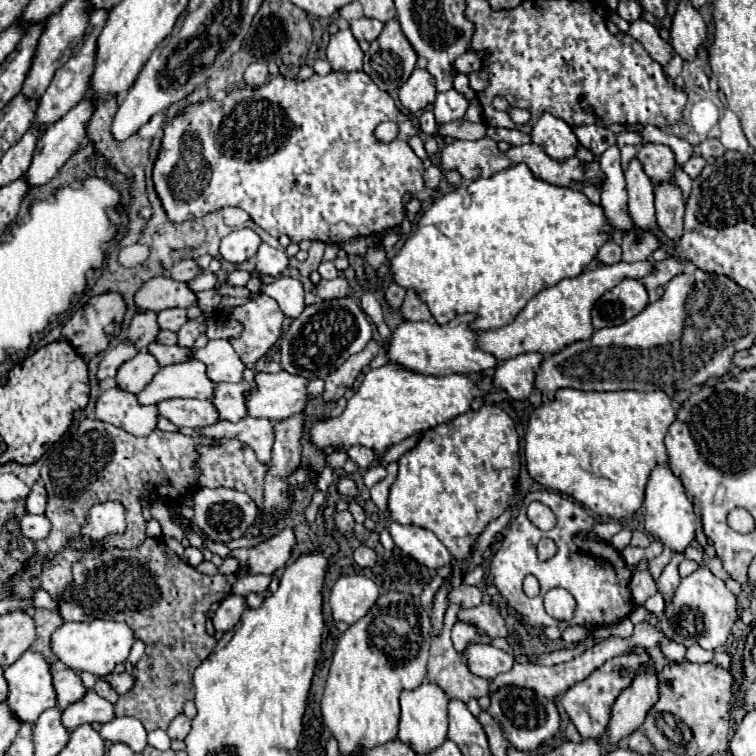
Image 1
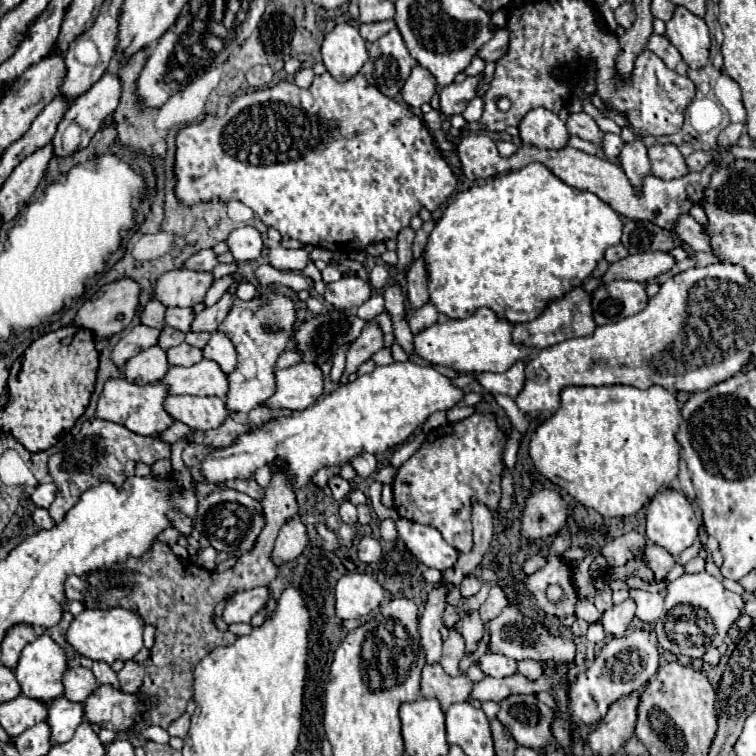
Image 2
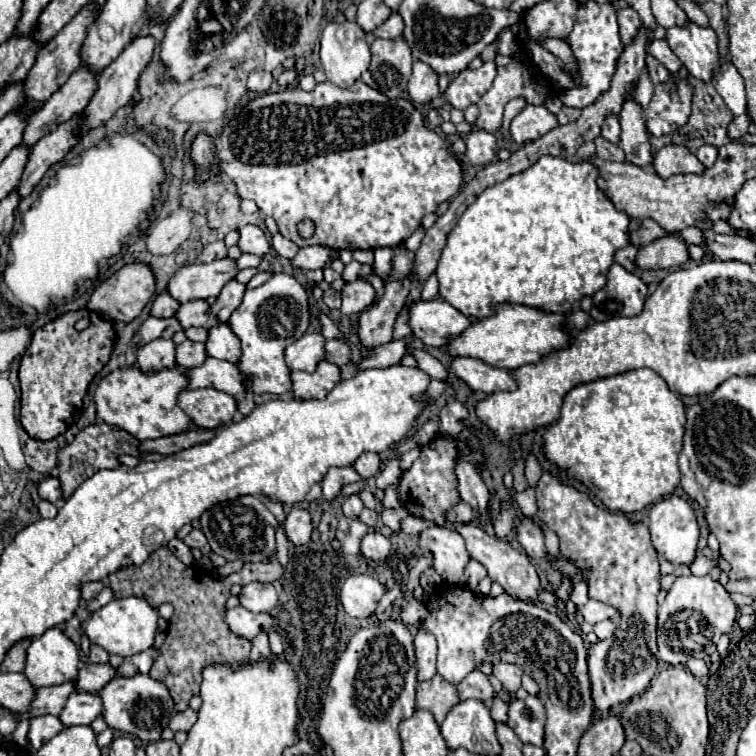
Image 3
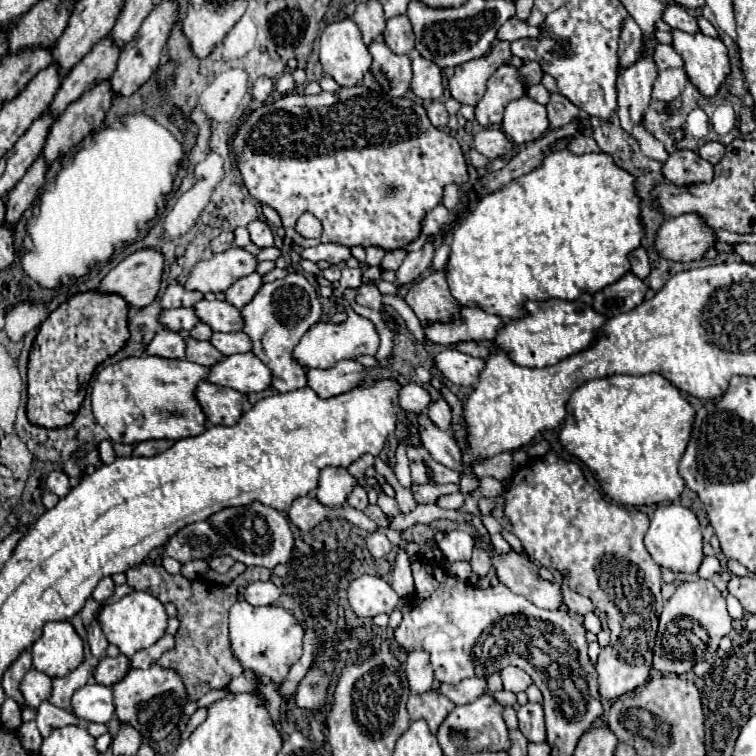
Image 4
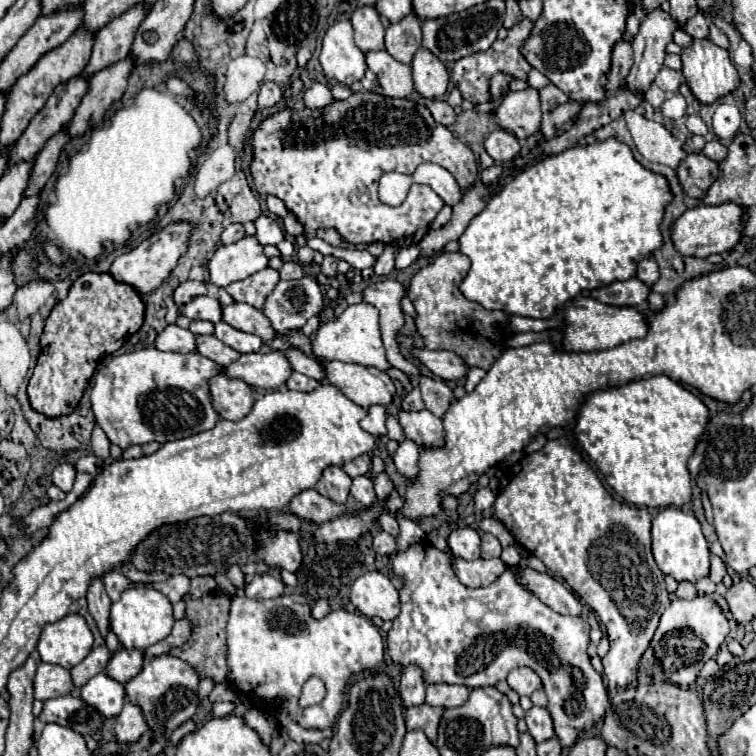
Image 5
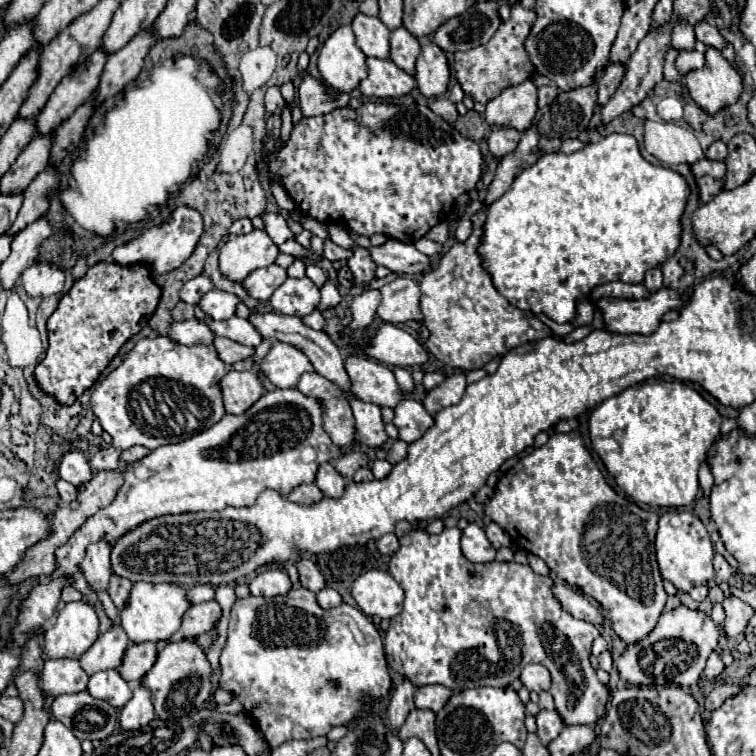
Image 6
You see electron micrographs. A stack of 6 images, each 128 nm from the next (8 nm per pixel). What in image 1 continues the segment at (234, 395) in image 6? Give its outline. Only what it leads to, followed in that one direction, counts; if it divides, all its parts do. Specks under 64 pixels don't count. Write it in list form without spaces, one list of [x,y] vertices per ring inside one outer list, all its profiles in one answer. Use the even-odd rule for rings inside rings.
[[[164,400],[158,404],[158,416],[170,420],[178,428],[204,428],[218,422],[218,412],[210,400]]]

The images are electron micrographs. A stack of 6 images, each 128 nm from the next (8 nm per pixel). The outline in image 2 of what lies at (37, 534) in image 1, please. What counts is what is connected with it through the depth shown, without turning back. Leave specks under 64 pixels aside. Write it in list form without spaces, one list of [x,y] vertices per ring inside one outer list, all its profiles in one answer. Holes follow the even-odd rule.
[[[36,508],[34,514],[32,514],[32,520],[34,520],[36,528],[40,528],[40,530],[48,530],[48,528],[54,526],[54,522],[52,522],[48,510],[44,510],[44,508]]]

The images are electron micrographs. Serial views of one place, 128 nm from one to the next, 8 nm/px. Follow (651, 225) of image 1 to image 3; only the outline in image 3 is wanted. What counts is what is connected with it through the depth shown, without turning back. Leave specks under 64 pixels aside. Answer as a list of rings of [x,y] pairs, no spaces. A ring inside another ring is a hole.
[[[628,98],[618,118],[622,124],[620,148],[626,154],[626,162],[636,166],[650,166],[652,146],[648,140],[648,132],[644,132],[644,108],[640,108],[632,98]]]

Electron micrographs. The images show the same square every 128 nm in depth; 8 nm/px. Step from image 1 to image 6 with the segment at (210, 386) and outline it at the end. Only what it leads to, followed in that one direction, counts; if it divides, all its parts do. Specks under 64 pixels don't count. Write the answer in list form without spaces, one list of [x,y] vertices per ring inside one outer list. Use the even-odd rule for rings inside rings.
[[[276,342],[254,366],[278,388],[294,388],[304,372],[314,370],[310,360],[300,350],[284,342]]]

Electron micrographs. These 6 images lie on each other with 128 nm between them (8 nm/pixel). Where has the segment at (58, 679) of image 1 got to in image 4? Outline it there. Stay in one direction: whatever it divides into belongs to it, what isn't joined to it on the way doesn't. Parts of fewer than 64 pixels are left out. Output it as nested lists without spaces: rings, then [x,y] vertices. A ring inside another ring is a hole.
[[[120,654],[118,658],[104,658],[98,662],[98,666],[94,668],[94,680],[98,684],[104,686],[112,686],[116,682],[120,682],[124,678],[124,674],[128,672],[128,658],[124,654]]]

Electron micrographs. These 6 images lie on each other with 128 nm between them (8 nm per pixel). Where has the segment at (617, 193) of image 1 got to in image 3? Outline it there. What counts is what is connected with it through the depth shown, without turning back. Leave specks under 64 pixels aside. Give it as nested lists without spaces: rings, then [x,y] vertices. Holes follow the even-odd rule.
[[[608,116],[608,120],[604,122],[604,128],[602,128],[602,138],[612,142],[612,144],[620,142],[620,122],[618,122],[618,116]]]

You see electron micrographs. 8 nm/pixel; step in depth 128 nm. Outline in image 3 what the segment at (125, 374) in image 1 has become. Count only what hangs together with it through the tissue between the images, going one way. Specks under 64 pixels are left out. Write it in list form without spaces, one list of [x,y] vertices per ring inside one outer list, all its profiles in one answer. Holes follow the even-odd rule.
[[[152,340],[136,352],[136,364],[144,374],[156,374],[174,368],[174,342],[172,340]]]

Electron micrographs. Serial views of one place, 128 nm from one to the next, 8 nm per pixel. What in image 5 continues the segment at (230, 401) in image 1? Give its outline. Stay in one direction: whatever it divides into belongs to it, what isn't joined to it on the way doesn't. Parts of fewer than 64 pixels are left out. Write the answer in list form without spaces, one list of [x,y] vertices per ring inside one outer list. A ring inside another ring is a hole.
[[[304,276],[300,280],[280,280],[268,294],[262,314],[270,320],[276,334],[300,330],[312,316],[322,310],[324,298],[316,278]],[[292,372],[290,378],[288,378],[288,382],[286,382],[286,388],[288,388],[288,390],[300,390],[300,392],[310,392],[310,390],[314,390],[316,386],[320,386],[318,380],[308,378],[308,376],[304,376],[304,374],[298,374],[298,372]]]

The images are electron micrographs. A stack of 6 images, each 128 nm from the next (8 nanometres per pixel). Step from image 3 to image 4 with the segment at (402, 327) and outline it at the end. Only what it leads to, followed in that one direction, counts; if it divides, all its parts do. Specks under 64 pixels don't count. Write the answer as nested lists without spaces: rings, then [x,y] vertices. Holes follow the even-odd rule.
[[[430,272],[424,280],[414,282],[404,300],[422,324],[448,320],[460,310],[460,304],[456,304],[454,296],[448,290],[444,272]]]

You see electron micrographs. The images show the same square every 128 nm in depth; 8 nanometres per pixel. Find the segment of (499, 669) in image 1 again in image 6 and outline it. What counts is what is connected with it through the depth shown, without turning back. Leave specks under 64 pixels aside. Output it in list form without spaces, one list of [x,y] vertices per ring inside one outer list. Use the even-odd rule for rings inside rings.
[[[528,664],[522,670],[520,680],[522,680],[524,688],[528,688],[530,692],[542,692],[542,690],[548,690],[550,688],[550,674],[540,664]]]

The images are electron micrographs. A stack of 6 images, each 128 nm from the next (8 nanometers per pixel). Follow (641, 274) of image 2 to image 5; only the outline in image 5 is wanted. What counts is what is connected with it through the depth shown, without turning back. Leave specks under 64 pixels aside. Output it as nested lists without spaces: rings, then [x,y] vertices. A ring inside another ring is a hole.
[[[728,202],[722,206],[696,206],[692,210],[686,210],[674,224],[672,224],[672,242],[674,248],[682,256],[694,256],[694,258],[706,258],[714,252],[722,254],[730,248],[734,248],[740,240],[740,216],[742,208]]]

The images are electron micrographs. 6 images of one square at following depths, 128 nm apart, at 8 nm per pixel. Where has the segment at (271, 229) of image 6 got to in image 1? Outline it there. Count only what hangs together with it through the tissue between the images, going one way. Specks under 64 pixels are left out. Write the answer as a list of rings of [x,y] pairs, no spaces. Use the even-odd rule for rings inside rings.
[[[250,228],[234,230],[234,232],[230,232],[228,236],[222,238],[220,256],[226,262],[232,262],[232,264],[244,262],[244,260],[248,260],[256,254],[256,248],[260,246],[260,242],[262,242],[260,236]]]

